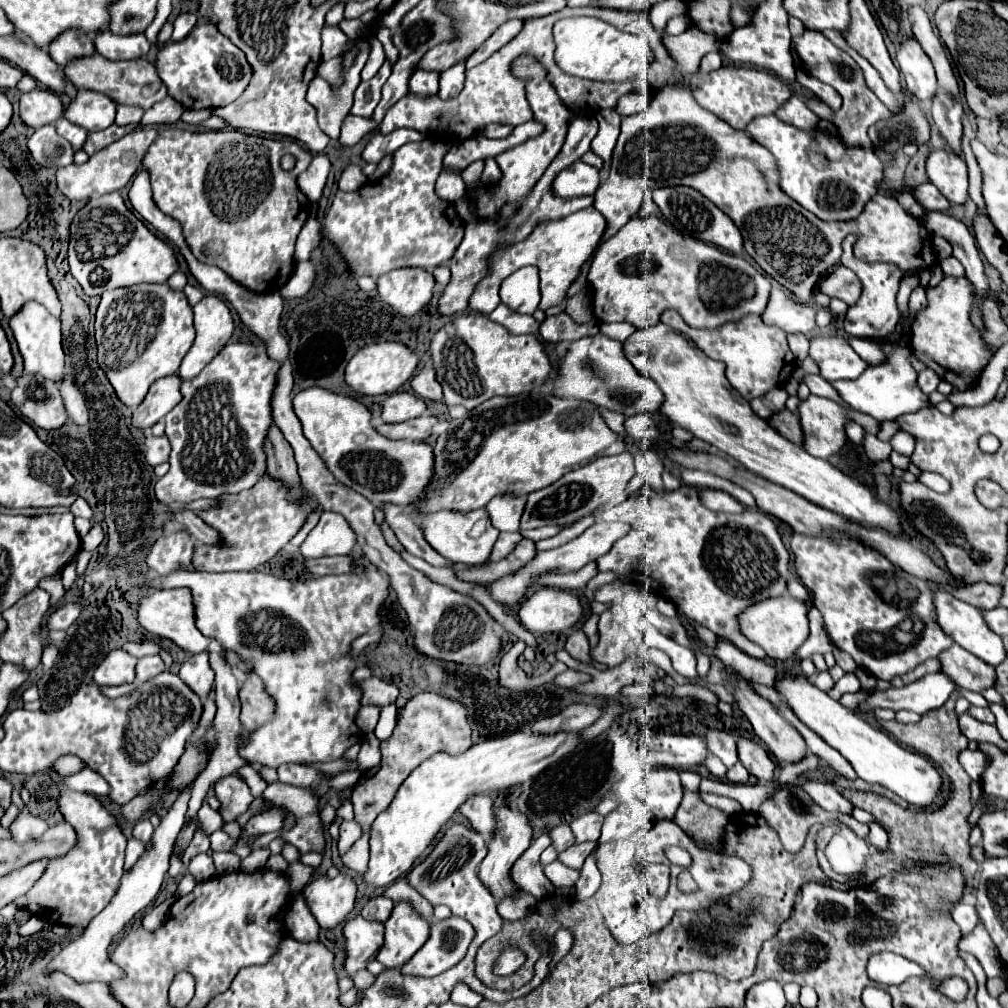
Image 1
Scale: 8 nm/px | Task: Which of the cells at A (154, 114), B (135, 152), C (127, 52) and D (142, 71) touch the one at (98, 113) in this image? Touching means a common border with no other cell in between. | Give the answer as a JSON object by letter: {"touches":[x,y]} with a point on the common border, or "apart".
{"A":"apart","B":"apart","C":"apart","D":{"touches":[98,92]}}

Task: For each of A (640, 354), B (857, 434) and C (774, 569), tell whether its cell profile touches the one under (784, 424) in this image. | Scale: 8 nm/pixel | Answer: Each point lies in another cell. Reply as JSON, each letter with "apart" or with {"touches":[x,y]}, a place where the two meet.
{"A":{"touches":[783,436]},"B":"apart","C":"apart"}

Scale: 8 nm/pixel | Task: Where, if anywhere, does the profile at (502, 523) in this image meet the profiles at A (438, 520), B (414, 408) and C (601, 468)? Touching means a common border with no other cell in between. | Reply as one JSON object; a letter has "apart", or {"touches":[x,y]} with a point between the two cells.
{"A":{"touches":[490,520]},"B":"apart","C":{"touches":[523,512]}}

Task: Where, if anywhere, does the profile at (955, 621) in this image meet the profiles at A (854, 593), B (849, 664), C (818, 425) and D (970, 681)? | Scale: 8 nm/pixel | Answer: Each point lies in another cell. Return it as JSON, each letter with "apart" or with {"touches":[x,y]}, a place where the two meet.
{"A":{"touches":[936,617]},"B":"apart","C":"apart","D":{"touches":[974,654]}}

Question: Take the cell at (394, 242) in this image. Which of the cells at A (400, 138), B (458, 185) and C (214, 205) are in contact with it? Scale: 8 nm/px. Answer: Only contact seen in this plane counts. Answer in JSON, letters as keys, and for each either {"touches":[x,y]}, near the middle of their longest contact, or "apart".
{"A":{"touches":[407,144]},"B":{"touches":[438,195]},"C":{"touches":[297,237]}}

